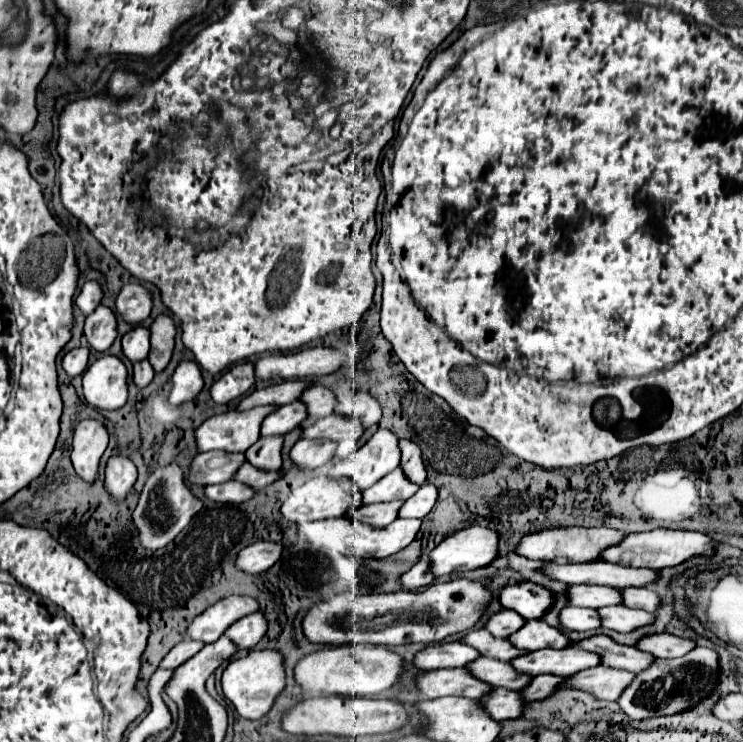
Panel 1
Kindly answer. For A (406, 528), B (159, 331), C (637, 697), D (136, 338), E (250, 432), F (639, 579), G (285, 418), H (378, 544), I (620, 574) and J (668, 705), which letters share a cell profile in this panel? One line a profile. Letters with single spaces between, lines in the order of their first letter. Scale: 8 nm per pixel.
A H
B
C J
D
E
F I
G

